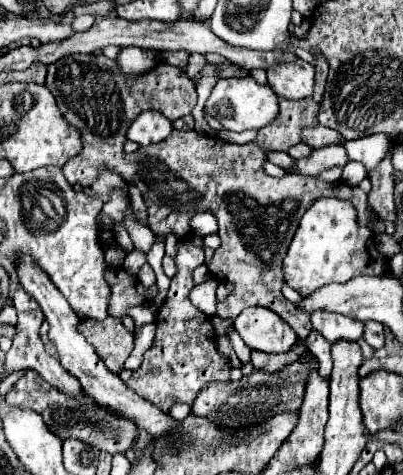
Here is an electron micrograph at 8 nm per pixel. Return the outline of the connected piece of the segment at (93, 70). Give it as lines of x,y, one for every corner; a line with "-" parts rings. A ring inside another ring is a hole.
65,55
65,59
59,59
47,67
45,87
57,99
63,119
81,131
83,149
69,159
63,169
71,185
81,183
83,187
89,187
103,169
117,171
127,183
141,191
147,205
147,227
155,235
163,237
175,233
177,239
187,239
191,235
189,221
195,211
213,211
221,233
225,231
225,237
221,237
225,243
221,241
219,249
215,249
215,253
219,253
213,255
209,271
219,281
233,284
231,295
217,303
216,315
235,319
243,309
261,305
283,317
299,339
307,337
311,331
309,315
305,315
305,311
297,311
297,305
287,301
281,293
281,287
285,285
281,263
287,255
299,219
315,199
337,197
355,205
359,225
369,225
367,193
359,187
327,183
292,173
287,174
285,179
275,179
263,169
267,151
287,151
291,145
301,143
301,133
305,129
319,125
319,105
313,99
281,99
277,119
257,131
255,141
247,145
231,145
213,135
175,129
167,139
144,148
142,153
123,153
125,133
139,113
155,109
167,119
191,113
197,93
183,69
159,61
151,71
129,79
117,61
105,55

